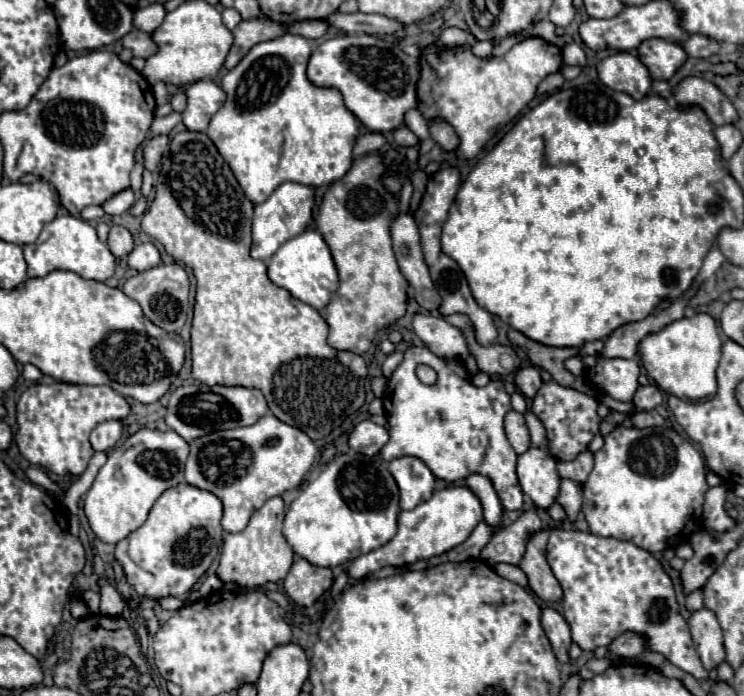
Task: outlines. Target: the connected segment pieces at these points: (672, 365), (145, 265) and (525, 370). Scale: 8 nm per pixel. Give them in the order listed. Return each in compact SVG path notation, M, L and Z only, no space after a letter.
M695 313L691 317L677 319L657 331L655 335L647 335L647 339L639 341L639 355L647 375L657 383L665 393L677 395L687 401L711 399L717 393L715 369L721 359L721 339L717 333L717 323L707 313Z
M153 243L137 245L129 253L129 267L135 269L135 271L145 271L145 269L151 269L151 267L155 267L159 263L161 263L161 255L159 255L159 251L155 249Z
M521 367L515 373L515 385L527 399L533 399L535 393L539 391L539 387L541 387L539 371L535 367Z

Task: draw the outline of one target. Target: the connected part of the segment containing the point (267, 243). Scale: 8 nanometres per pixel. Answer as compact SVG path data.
M283 183L279 185L273 195L265 201L255 205L255 217L253 217L253 245L251 245L251 257L267 261L287 239L303 233L311 223L313 213L313 189L299 185L299 183Z

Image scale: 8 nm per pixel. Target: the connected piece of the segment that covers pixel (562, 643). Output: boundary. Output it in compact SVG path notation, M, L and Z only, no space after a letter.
M547 607L547 609L543 609L541 623L543 623L543 629L545 629L551 645L553 645L557 661L567 663L569 661L569 647L571 647L571 631L569 631L567 621L563 619L561 613Z

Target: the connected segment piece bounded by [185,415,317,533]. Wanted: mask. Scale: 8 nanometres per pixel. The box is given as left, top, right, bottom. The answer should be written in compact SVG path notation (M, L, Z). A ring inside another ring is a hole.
M265 415L251 427L215 431L193 439L185 463L185 481L217 495L223 503L221 527L227 533L239 533L267 499L295 489L303 481L315 455L317 447L303 431L279 421L275 415Z

